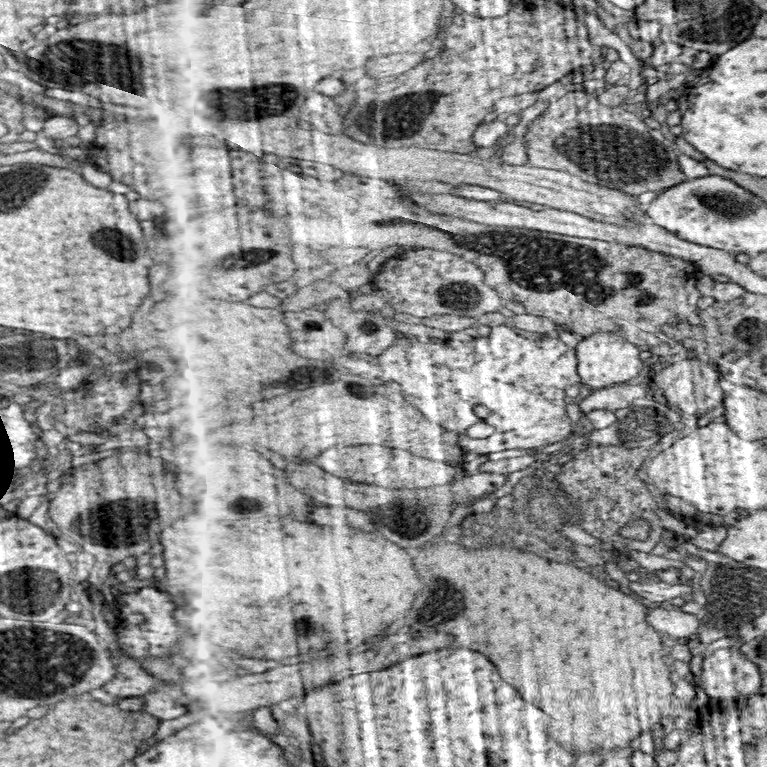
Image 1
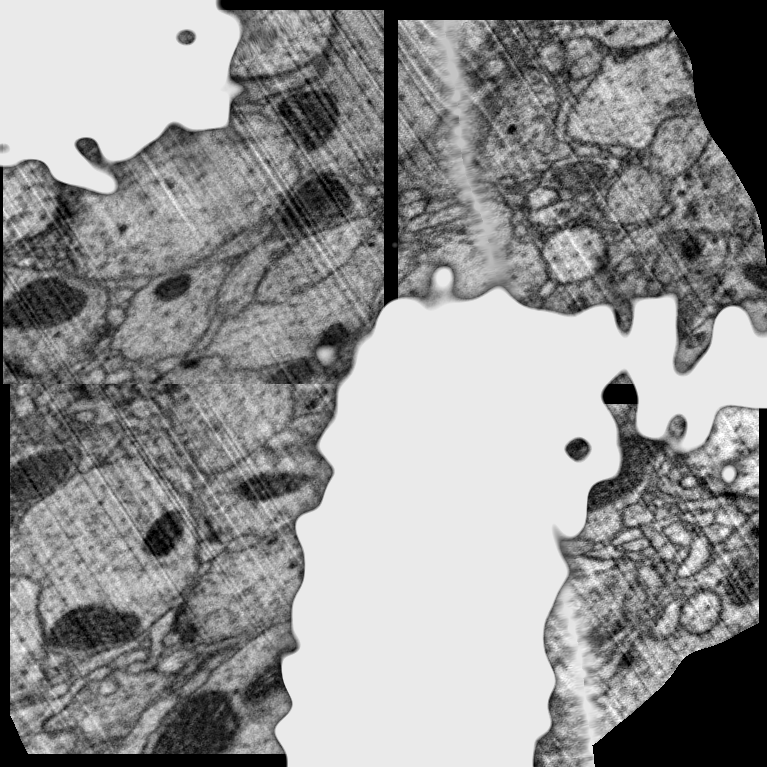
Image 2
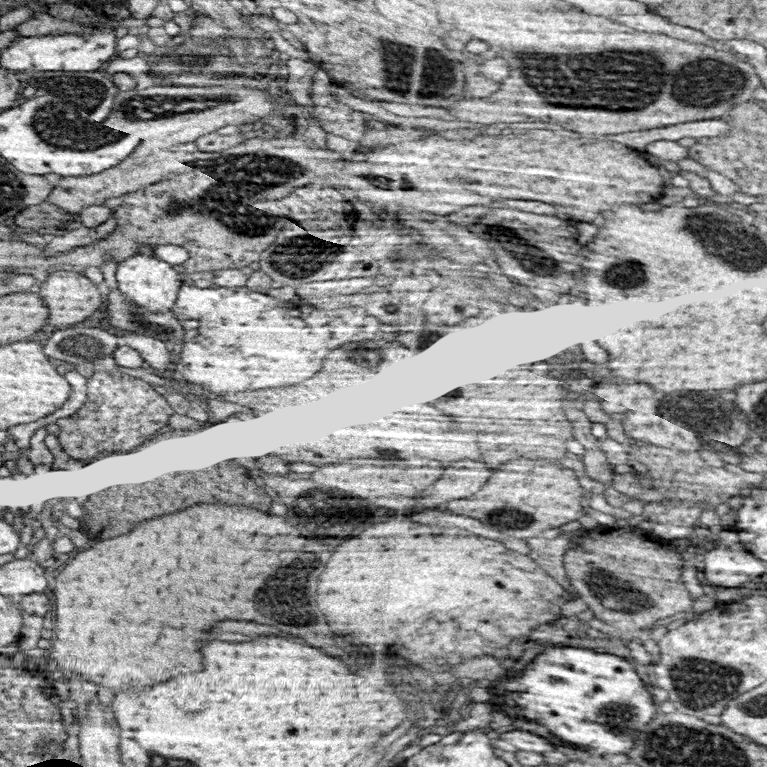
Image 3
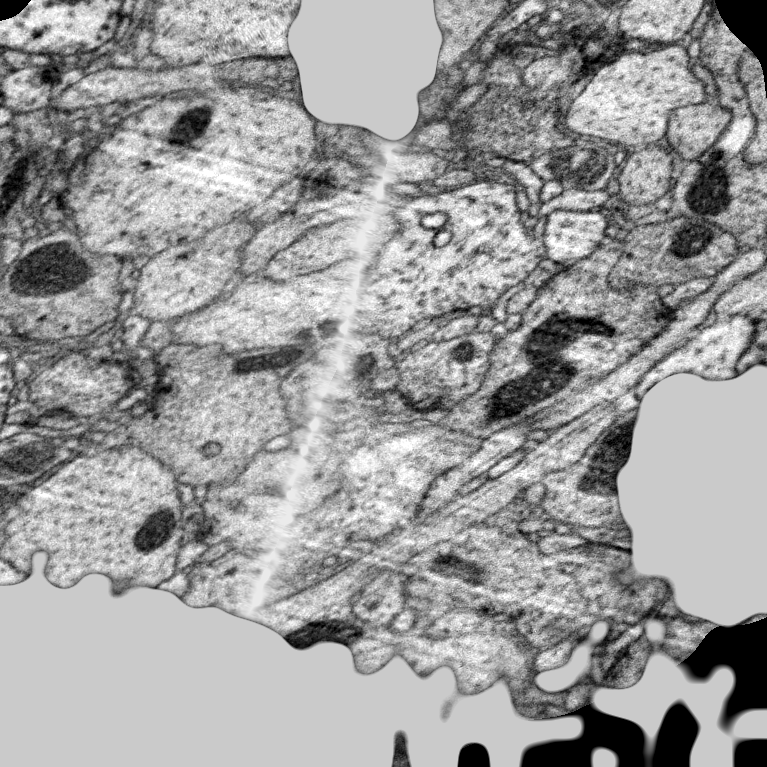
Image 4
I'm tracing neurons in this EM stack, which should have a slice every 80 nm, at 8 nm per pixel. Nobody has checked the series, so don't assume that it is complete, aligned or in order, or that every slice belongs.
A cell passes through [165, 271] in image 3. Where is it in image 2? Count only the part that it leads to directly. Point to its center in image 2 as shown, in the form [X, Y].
[571, 255]

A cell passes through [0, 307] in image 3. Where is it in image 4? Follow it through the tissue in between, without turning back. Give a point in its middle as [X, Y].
[691, 130]

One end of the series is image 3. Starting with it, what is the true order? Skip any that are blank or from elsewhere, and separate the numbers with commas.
3, 2, 1, 4

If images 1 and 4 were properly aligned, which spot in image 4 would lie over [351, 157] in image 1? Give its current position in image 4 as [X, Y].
[389, 552]

